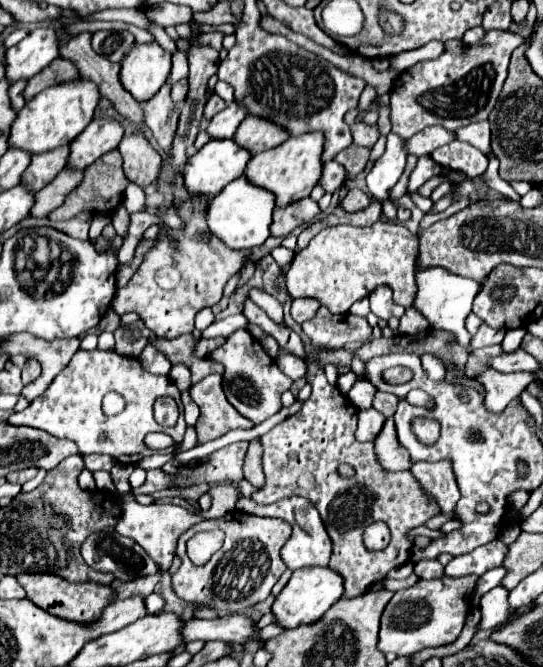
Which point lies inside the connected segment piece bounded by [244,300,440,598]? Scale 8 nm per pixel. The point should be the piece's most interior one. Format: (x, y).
(301, 457)

